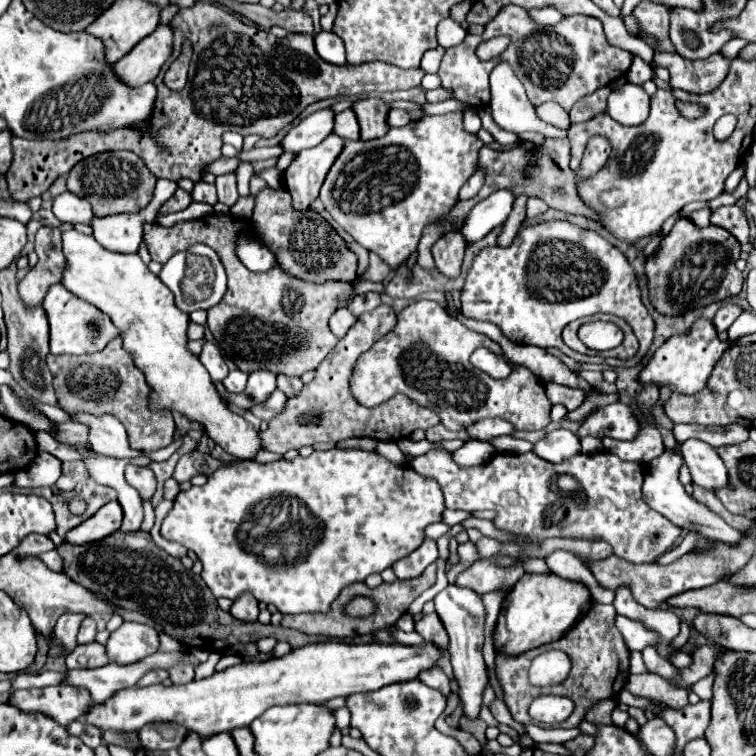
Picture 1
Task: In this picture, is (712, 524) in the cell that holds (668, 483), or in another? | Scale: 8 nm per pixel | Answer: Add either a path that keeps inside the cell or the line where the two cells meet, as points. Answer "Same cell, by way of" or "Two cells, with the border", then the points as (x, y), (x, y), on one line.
Same cell, by way of (688, 507)

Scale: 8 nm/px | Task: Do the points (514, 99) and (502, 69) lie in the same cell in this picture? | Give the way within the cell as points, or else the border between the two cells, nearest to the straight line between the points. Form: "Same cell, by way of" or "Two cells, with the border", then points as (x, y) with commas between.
Same cell, by way of (511, 98)

